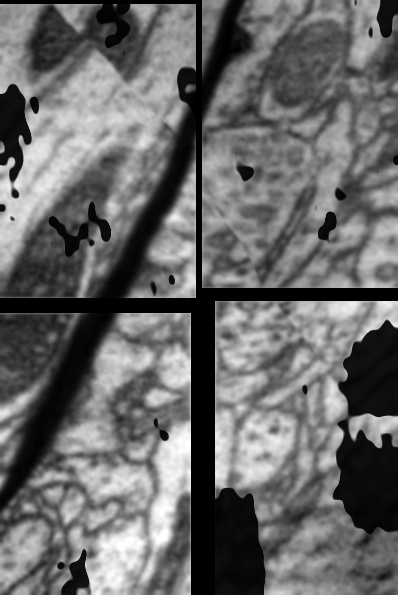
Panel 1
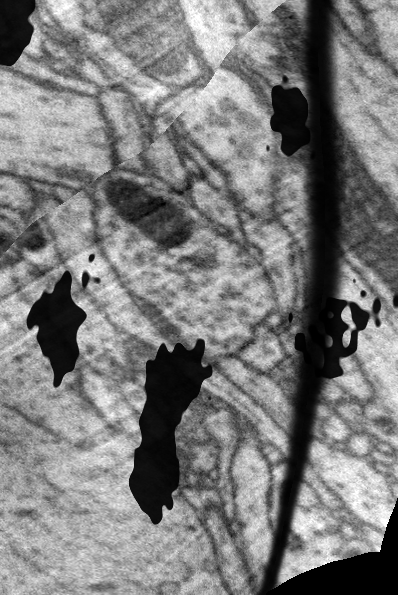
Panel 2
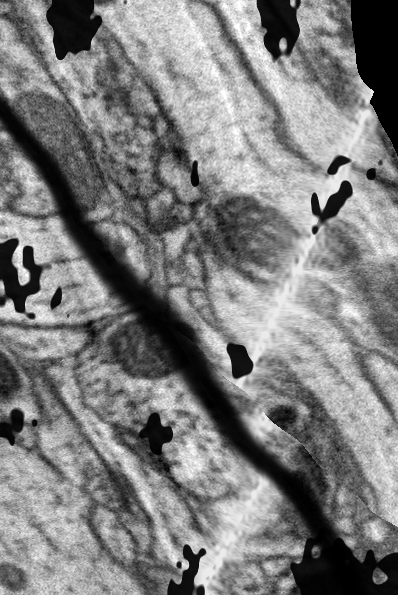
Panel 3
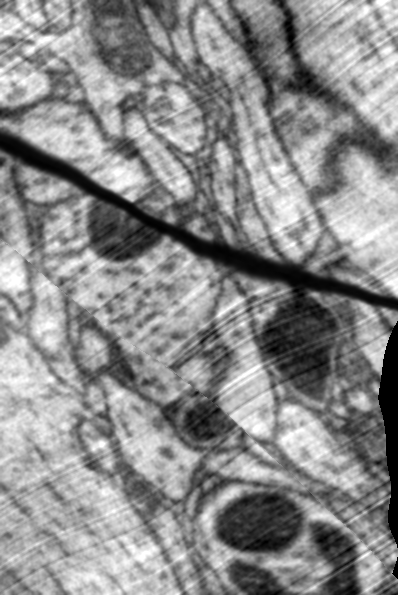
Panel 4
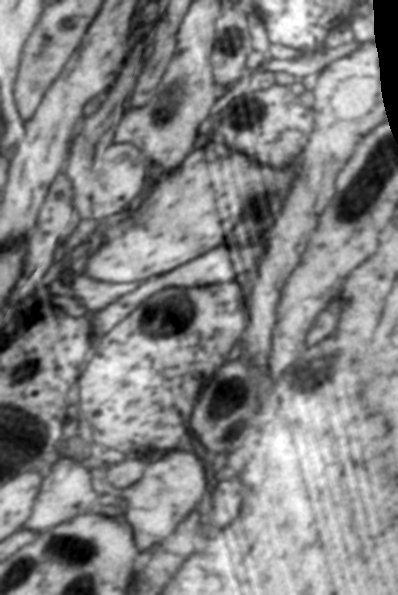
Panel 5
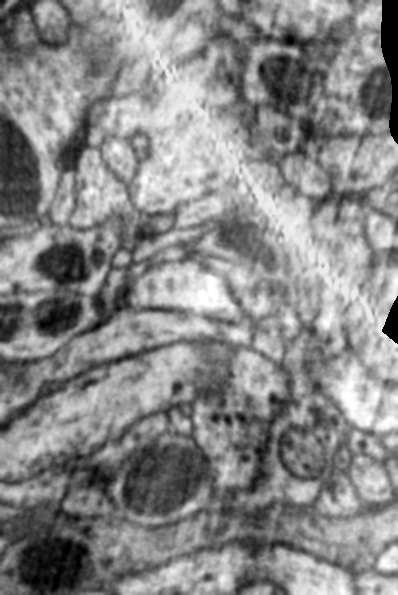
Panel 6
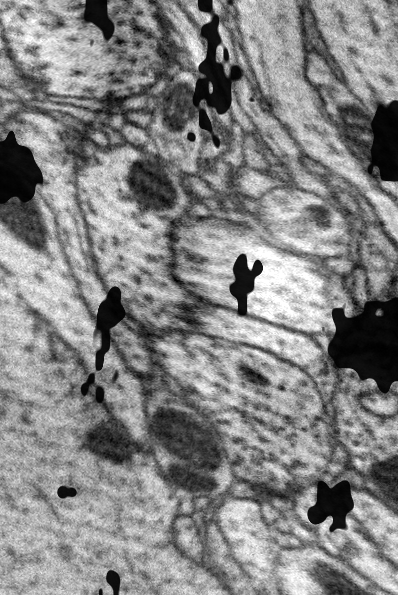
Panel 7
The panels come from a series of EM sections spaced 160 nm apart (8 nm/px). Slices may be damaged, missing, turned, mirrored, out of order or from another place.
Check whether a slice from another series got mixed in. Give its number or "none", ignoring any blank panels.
6

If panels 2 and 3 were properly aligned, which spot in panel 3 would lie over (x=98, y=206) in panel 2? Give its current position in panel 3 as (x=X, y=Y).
(x=63, y=350)

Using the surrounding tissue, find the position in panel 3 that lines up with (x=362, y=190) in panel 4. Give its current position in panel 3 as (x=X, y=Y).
(x=387, y=258)

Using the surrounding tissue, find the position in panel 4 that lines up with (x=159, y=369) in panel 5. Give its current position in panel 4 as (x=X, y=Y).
(x=150, y=300)

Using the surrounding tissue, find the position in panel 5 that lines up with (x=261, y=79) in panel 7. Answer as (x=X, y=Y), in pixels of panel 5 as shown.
(x=132, y=11)

